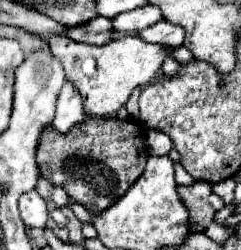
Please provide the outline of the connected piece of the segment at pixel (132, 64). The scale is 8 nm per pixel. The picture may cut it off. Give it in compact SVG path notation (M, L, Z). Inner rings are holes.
M51 34L49 50L61 60L65 68L65 80L71 82L83 98L83 110L91 118L107 118L123 108L135 90L135 86L147 86L161 70L161 62L169 56L169 50L143 42L139 36L123 36L103 46L79 44L67 36Z

